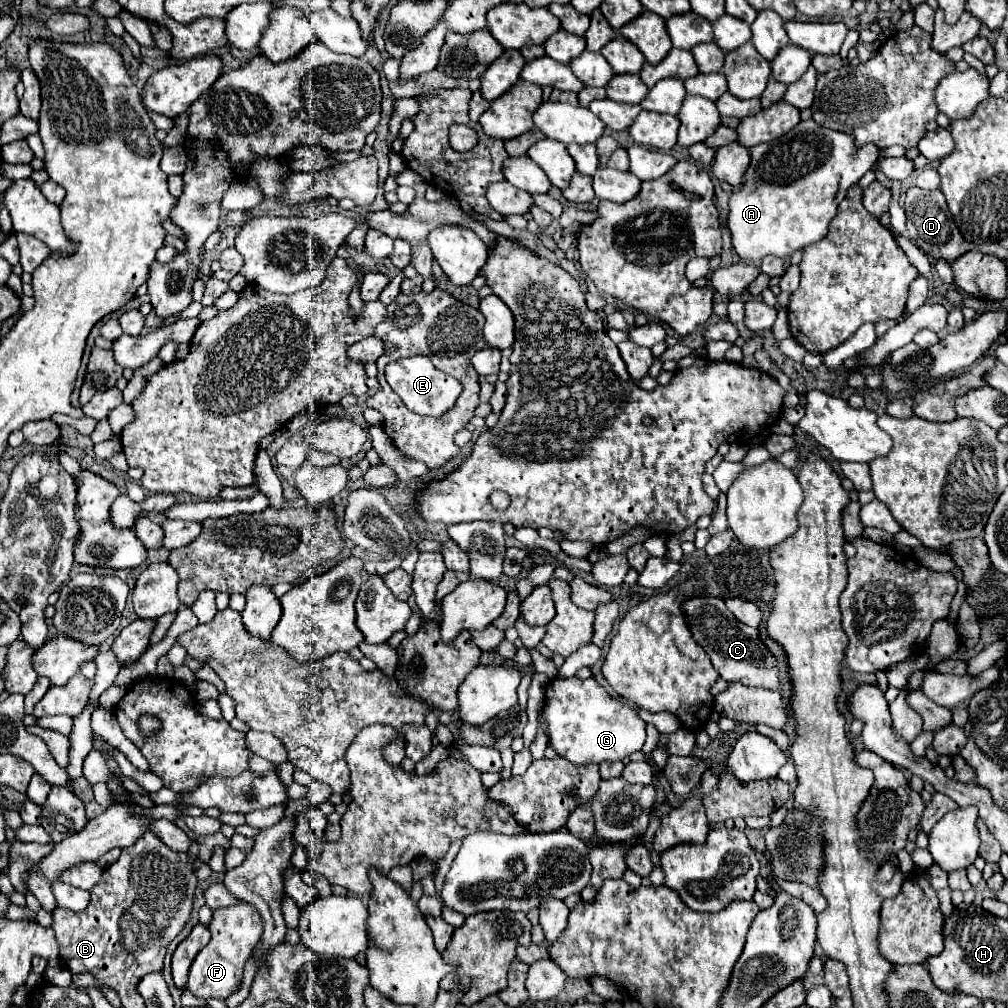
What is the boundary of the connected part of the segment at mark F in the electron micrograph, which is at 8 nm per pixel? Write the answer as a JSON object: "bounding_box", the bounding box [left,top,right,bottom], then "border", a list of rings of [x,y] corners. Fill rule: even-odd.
{"bounding_box":[188,901,262,999],"border":[[[238,901],[238,905],[232,907],[220,907],[214,909],[212,921],[208,925],[210,929],[210,943],[196,955],[190,977],[188,977],[188,991],[192,991],[198,999],[226,999],[234,991],[238,991],[242,983],[244,965],[252,955],[252,949],[262,937],[262,917],[260,911],[250,905],[248,901]]]}

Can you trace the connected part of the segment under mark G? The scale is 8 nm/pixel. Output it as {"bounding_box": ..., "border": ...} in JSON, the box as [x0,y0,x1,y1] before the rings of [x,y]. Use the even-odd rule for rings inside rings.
{"bounding_box":[544,677,646,765],"border":[[[556,677],[546,685],[546,701],[544,701],[544,721],[548,723],[548,747],[552,747],[560,757],[568,759],[574,765],[586,763],[602,763],[602,761],[618,761],[628,757],[634,751],[640,751],[646,741],[646,723],[638,717],[636,709],[630,705],[610,697],[592,677],[578,679],[578,677]]]}

